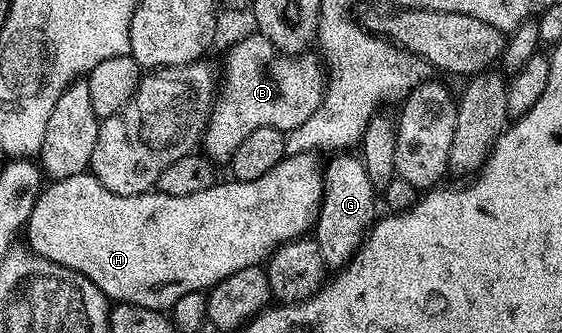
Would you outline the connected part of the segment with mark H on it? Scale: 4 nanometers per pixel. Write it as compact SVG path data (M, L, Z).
M316 151L290 155L278 165L274 165L274 169L270 169L270 173L266 173L263 177L258 177L258 181L242 181L241 183L218 181L213 187L206 189L202 193L190 193L190 197L170 197L159 193L122 197L121 195L110 193L110 189L103 187L91 173L57 179L53 186L56 188L53 189L52 195L45 194L42 199L42 207L45 207L48 212L45 215L40 215L41 213L33 214L27 224L27 246L35 251L36 254L46 257L58 265L69 267L78 273L82 273L90 281L94 281L94 285L98 285L98 289L103 295L108 296L109 300L116 303L133 303L135 307L145 307L151 311L171 309L180 297L195 291L207 292L215 283L221 283L226 277L230 277L230 273L238 273L238 269L261 266L283 243L289 243L292 239L307 236L315 228L316 218L320 212L320 204L324 201L324 171L322 170L322 159L320 163L319 158L321 156Z

